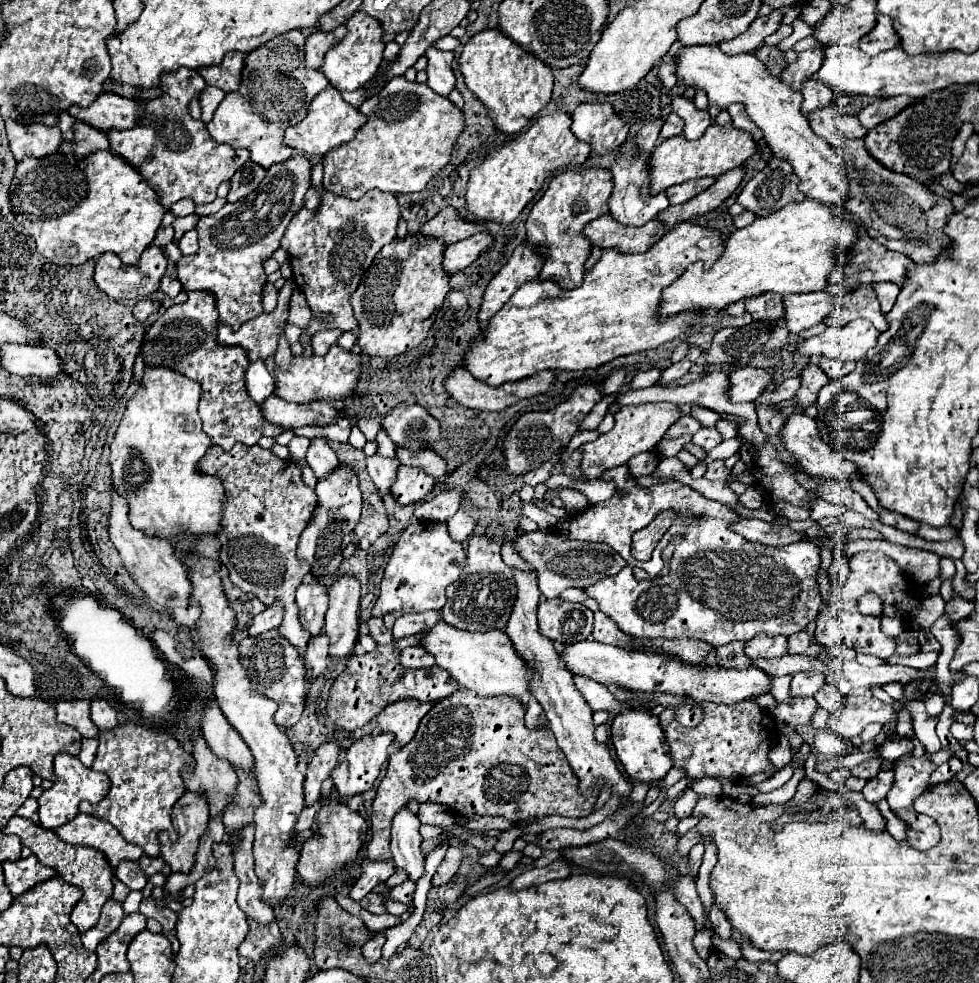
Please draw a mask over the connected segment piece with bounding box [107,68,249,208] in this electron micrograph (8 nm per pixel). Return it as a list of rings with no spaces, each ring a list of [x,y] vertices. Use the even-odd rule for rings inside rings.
[[[189,68],[163,74],[163,82],[159,84],[163,96],[157,100],[145,100],[143,116],[137,120],[135,128],[107,132],[109,150],[139,170],[143,180],[155,188],[163,208],[171,208],[171,204],[181,198],[191,198],[195,204],[213,202],[217,198],[217,186],[223,180],[229,180],[233,172],[249,160],[247,150],[233,150],[227,144],[213,142],[205,124],[189,116],[187,104],[205,86],[205,80]]]

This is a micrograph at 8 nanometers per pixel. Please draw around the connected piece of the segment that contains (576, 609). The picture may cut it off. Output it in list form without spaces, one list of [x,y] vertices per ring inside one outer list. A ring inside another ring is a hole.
[[[543,600],[539,604],[539,632],[549,640],[569,646],[589,638],[593,612],[583,604],[565,600]]]

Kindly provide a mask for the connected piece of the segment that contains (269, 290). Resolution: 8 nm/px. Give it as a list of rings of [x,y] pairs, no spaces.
[[[267,282],[263,288],[263,312],[273,312],[275,304],[277,304],[277,290],[271,282]]]

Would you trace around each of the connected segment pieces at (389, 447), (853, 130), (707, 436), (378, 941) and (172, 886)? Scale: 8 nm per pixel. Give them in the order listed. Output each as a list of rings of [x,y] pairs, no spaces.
[[[381,428],[379,430],[379,434],[377,434],[377,442],[379,442],[379,454],[381,456],[395,456],[395,444],[393,444],[393,440],[387,436],[387,432]]]
[[[841,114],[837,118],[837,128],[839,132],[843,132],[843,136],[847,138],[863,138],[867,134],[867,128],[863,128],[857,120],[857,116],[849,116],[849,114]]]
[[[699,428],[699,432],[693,436],[693,444],[703,446],[705,450],[715,448],[721,442],[721,434],[717,432],[717,428]]]
[[[383,932],[375,934],[375,938],[371,938],[371,940],[367,940],[367,942],[363,944],[363,948],[361,948],[363,958],[365,958],[369,964],[375,964],[375,962],[381,958],[381,948],[383,948],[383,944],[385,944]]]
[[[171,874],[171,876],[167,878],[165,890],[167,890],[173,898],[177,898],[179,890],[183,890],[183,888],[189,886],[189,884],[195,884],[195,876],[193,876],[193,874]]]

